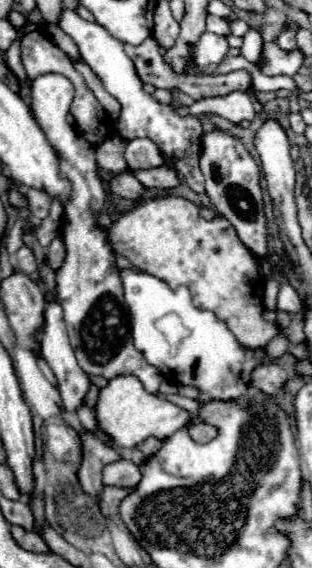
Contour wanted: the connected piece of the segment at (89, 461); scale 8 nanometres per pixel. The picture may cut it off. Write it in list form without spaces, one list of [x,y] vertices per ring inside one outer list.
[[[89,430],[79,432],[81,442],[83,442],[83,462],[79,466],[77,478],[81,484],[81,490],[89,496],[95,498],[95,502],[101,502],[101,492],[103,492],[103,480],[101,480],[101,470],[109,462],[119,460],[119,452],[111,448],[107,442],[103,442],[99,436],[95,436]]]

